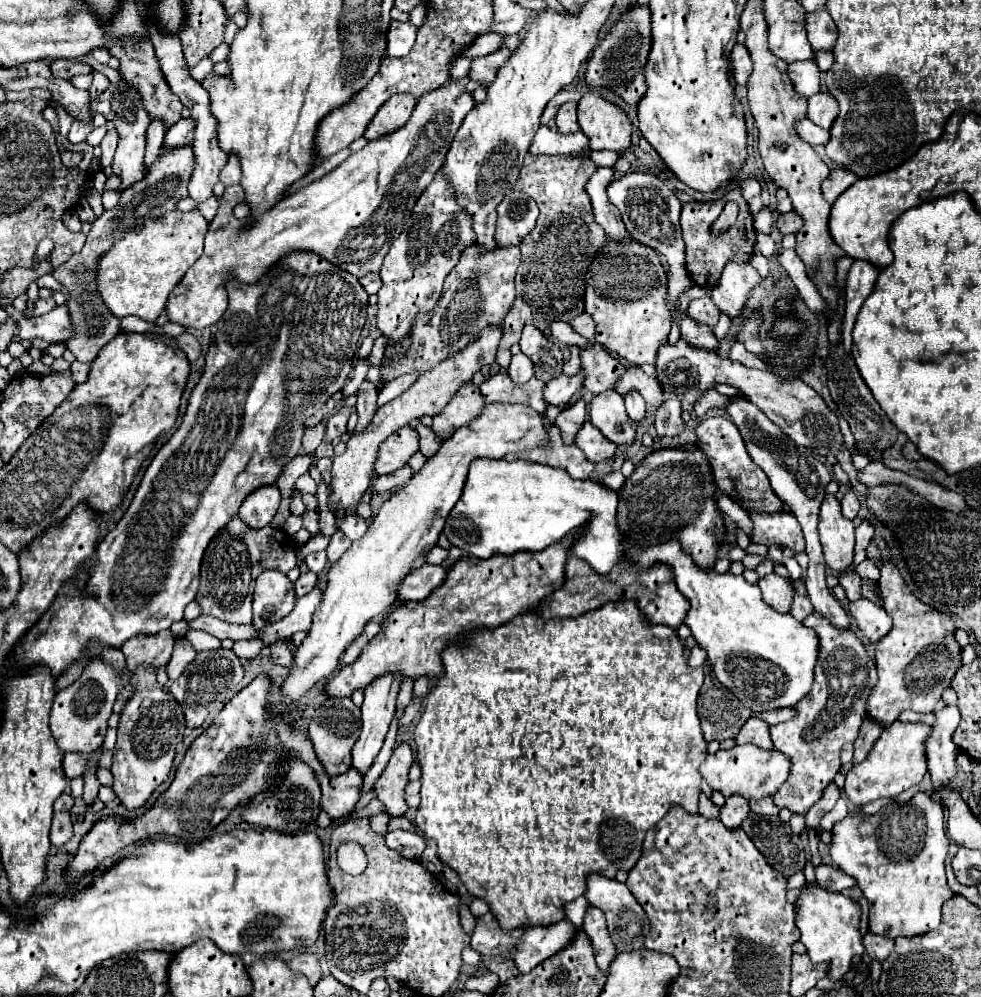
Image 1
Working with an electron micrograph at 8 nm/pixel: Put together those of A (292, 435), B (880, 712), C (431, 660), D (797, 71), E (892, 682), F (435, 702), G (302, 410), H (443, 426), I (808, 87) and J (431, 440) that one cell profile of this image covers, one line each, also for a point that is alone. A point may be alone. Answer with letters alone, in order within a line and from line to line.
A G
B E
C
D I
F
H
J

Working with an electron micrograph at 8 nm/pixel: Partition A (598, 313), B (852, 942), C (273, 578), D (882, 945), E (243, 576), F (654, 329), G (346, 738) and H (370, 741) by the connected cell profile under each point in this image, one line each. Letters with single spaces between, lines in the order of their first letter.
A F
B
C
D
E
G
H

